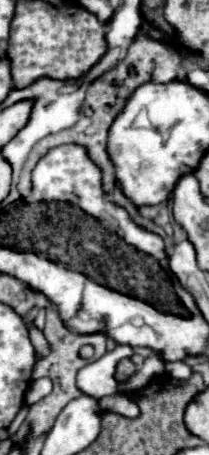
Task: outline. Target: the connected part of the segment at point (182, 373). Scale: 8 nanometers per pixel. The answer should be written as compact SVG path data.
M176 361L176 363L168 363L166 371L176 377L176 379L188 379L188 375L192 373L192 369L184 363L184 361Z

